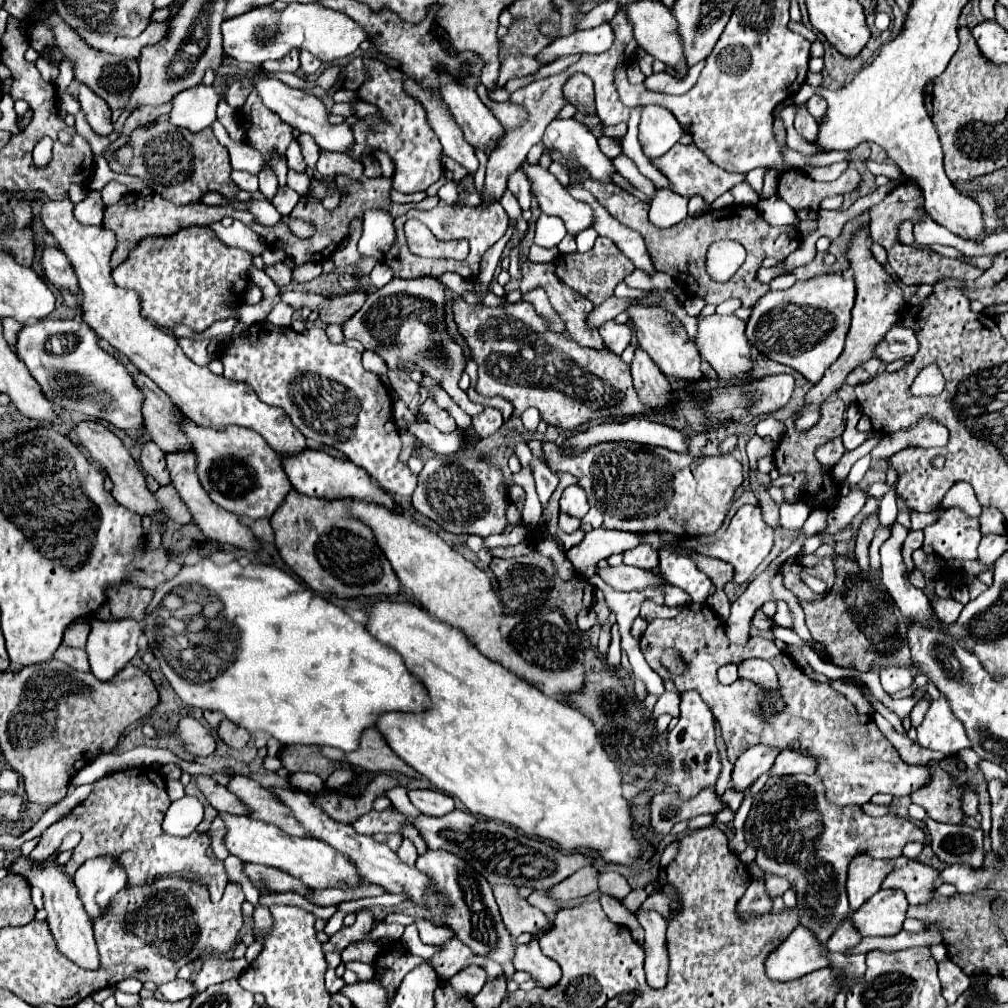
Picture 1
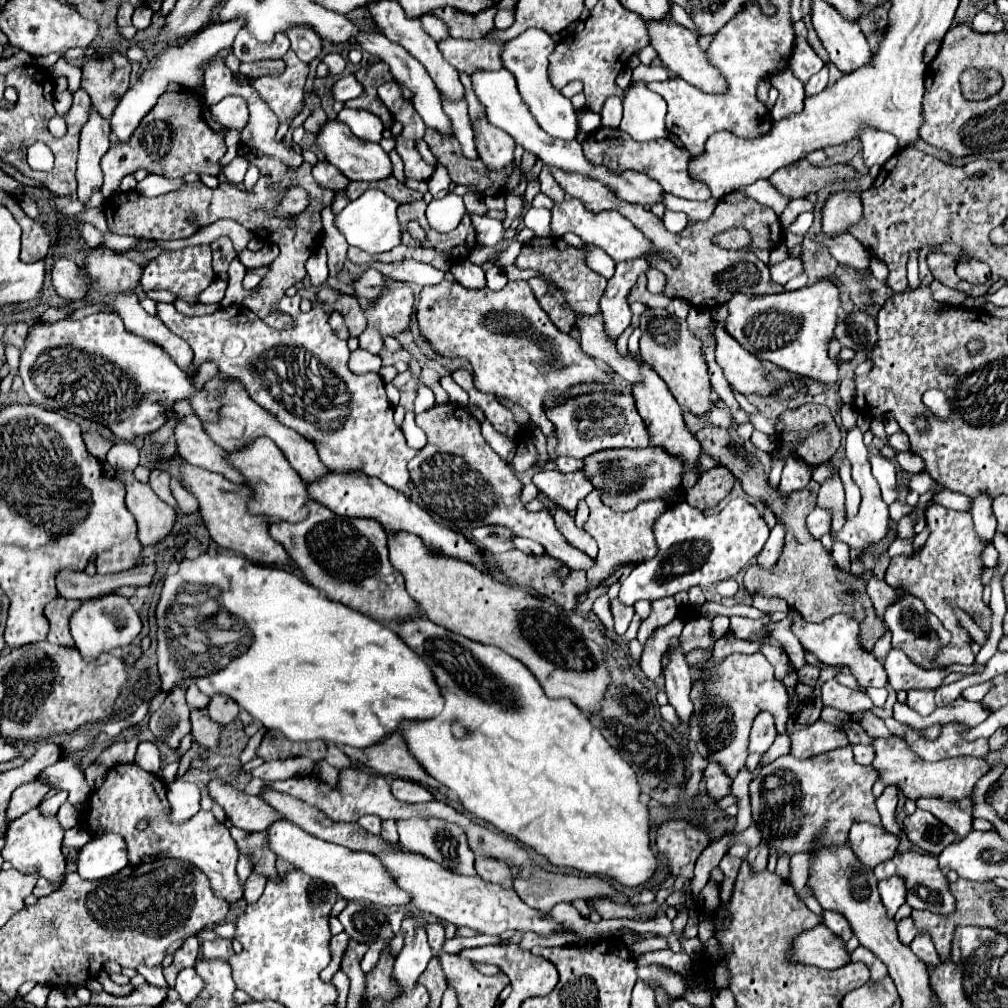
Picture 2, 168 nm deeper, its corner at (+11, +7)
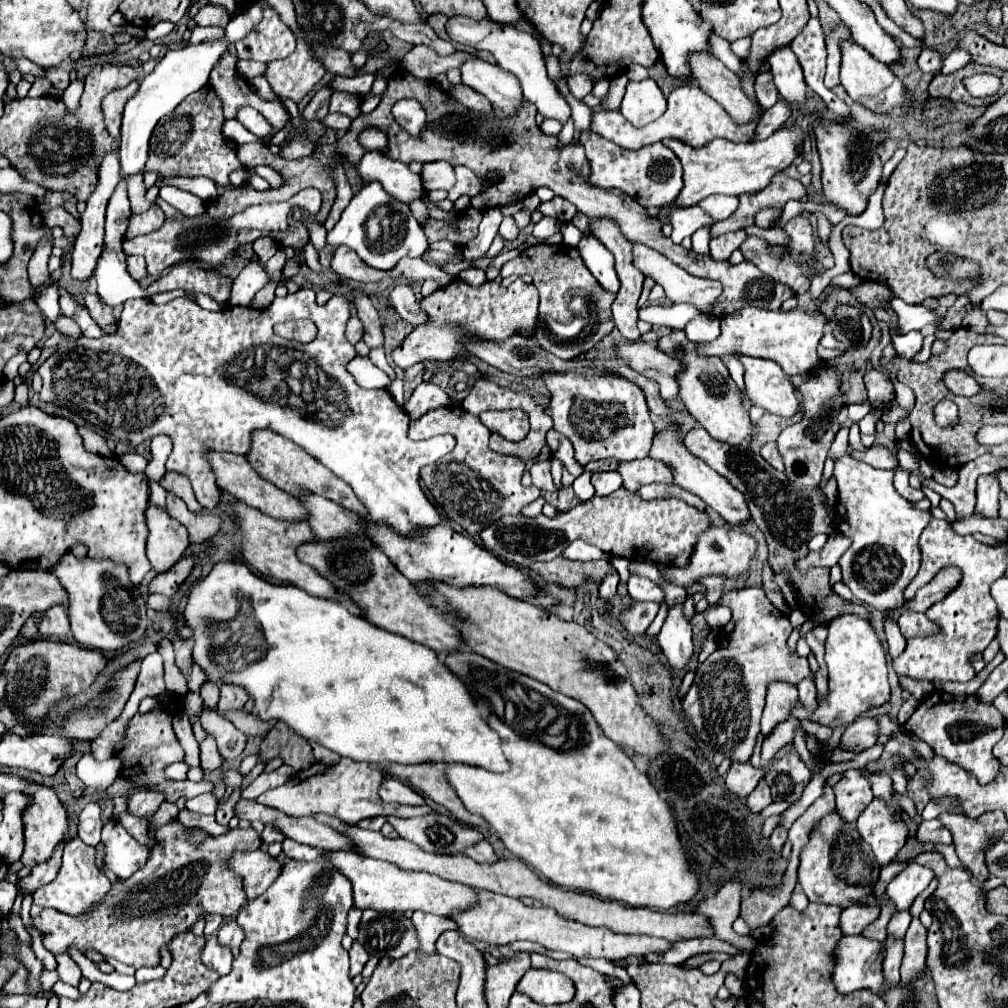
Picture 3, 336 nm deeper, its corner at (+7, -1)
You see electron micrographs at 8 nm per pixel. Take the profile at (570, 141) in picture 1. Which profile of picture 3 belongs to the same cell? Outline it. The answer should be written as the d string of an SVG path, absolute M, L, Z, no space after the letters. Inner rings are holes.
M462 16L450 18L450 24L446 24L446 32L450 34L450 40L454 40L454 42L472 46L476 50L490 50L494 54L494 58L496 58L496 64L502 70L508 70L508 72L518 76L524 98L536 106L538 114L542 114L544 120L546 118L554 118L560 124L568 122L570 106L558 94L558 88L554 86L554 82L548 78L546 66L544 66L544 54L540 50L540 42L536 42L536 38L532 34L518 32L516 28L506 26L506 24L496 24L490 18L474 22L474 20L462 18Z

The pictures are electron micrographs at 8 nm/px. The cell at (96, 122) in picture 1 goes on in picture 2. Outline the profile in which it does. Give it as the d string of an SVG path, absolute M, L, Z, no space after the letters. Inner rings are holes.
M94 108L90 120L84 124L80 134L80 154L78 154L78 200L88 202L92 192L102 188L100 158L110 148L110 122L100 118Z

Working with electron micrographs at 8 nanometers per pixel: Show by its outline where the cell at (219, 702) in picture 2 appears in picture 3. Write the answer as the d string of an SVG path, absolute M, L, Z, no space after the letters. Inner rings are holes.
M220 686L220 702L216 706L216 712L226 716L228 712L240 710L248 700L248 694L242 688L236 686Z

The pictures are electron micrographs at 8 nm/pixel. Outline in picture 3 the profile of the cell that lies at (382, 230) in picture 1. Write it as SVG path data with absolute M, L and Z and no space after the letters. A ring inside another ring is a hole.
M370 182L354 194L338 224L328 232L328 250L320 252L320 264L322 260L328 260L330 264L330 248L340 244L354 250L368 266L378 270L394 268L400 258L418 258L428 248L426 236L412 216L410 206L388 196L378 182Z

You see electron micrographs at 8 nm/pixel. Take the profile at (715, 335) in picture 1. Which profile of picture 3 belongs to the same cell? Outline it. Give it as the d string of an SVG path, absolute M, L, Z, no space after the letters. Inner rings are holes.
M742 354L736 358L744 366L746 396L754 406L784 418L790 418L798 412L800 400L790 382L790 376L786 376L776 362Z

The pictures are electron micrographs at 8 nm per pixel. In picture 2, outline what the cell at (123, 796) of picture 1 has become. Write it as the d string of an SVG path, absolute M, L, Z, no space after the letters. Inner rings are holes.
M128 762L112 766L104 786L92 792L90 810L88 816L84 816L84 822L94 834L116 832L124 836L128 844L128 858L134 866L156 858L190 860L210 878L210 884L218 896L224 896L224 900L228 902L240 900L244 894L244 888L236 874L240 850L232 840L228 828L220 824L210 810L198 810L190 820L180 824L172 824L168 820L168 814L170 804L166 800L166 784L162 784L154 774L142 770L136 762ZM142 818L148 818L150 822L144 832L136 828Z

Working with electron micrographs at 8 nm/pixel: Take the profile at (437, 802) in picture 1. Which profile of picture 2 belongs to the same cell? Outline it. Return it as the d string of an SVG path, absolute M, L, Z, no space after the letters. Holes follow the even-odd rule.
M392 778L390 790L392 790L394 798L398 798L400 802L416 804L416 802L430 802L432 800L432 794L424 786L410 782L410 780L402 780L402 778Z

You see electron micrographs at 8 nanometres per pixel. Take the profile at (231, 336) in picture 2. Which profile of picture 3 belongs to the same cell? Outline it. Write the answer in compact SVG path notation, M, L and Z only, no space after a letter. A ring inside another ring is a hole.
M300 288L296 294L288 294L286 298L274 298L274 302L264 308L264 310L256 310L256 308L242 308L242 306L236 306L236 308L224 308L220 312L208 312L208 310L202 310L196 302L190 302L186 298L176 298L176 300L170 300L166 304L146 304L142 298L138 300L128 300L124 304L124 310L122 310L122 318L120 318L120 328L116 334L108 334L108 336L102 336L102 338L78 338L78 340L72 340L70 344L66 346L60 346L40 368L38 368L38 374L42 378L42 390L40 390L40 402L50 402L54 406L60 406L76 416L80 416L82 420L86 420L88 424L104 430L106 434L110 434L112 438L116 440L128 440L132 446L138 446L140 440L146 440L146 438L152 438L156 434L166 434L172 438L174 442L174 450L172 450L168 457L165 467L170 472L178 472L178 474L184 474L190 482L192 482L192 488L194 488L194 494L196 494L196 500L202 504L202 508L210 510L218 504L220 500L220 490L214 482L214 474L210 470L210 464L206 462L204 458L204 448L214 448L214 450L226 450L226 452L234 452L234 454L246 454L248 448L250 448L250 432L256 430L256 428L272 428L274 432L278 432L280 436L286 436L290 440L294 440L298 446L302 446L304 450L310 450L312 456L318 460L318 462L324 462L326 468L330 468L338 478L342 478L346 484L352 486L352 490L356 492L356 496L360 498L360 502L366 506L368 510L368 516L370 520L378 520L378 522L384 522L384 524L390 524L396 532L400 534L410 534L412 528L418 528L418 526L432 526L432 524L438 524L442 520L442 516L436 512L436 508L432 506L432 502L424 496L420 484L418 484L418 472L422 466L426 464L432 464L436 460L440 460L442 456L446 456L452 448L454 448L454 438L452 436L436 436L432 438L432 442L412 442L408 438L408 428L410 418L407 414L404 414L404 410L392 400L390 392L388 390L366 390L366 388L360 388L354 378L350 376L350 372L346 370L346 364L350 358L356 356L354 352L354 346L346 340L344 336L344 330L346 330L346 322L350 318L350 306L348 306L348 300L346 296L342 296L340 292L334 294L324 306L318 306L316 304L316 294L312 288ZM300 318L310 318L316 326L318 326L318 336L308 342L308 344L300 344L300 342L294 342L294 340L284 340L280 336L276 336L272 332L272 326L286 322L286 320L300 320Z

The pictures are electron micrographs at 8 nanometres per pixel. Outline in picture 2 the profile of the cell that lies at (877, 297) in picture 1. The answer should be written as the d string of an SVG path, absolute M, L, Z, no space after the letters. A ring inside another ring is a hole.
M838 192L830 196L822 208L822 230L830 236L846 232L848 224L856 224L862 216L858 192Z

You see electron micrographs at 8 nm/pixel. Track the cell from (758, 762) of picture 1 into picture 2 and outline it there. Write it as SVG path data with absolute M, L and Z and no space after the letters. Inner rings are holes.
M760 712L754 720L754 726L752 726L748 750L764 754L772 746L776 734L778 732L776 732L776 724L774 724L774 716L768 712Z

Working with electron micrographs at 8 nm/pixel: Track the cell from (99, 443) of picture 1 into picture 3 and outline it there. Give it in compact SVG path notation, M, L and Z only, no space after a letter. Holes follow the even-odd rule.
M148 502L146 508L146 524L148 524L148 542L146 552L156 574L166 572L188 548L188 530L168 516L164 508L152 506Z

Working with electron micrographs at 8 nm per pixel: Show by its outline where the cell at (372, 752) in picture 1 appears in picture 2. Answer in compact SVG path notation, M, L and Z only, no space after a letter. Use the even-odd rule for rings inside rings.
M392 734L384 744L376 744L372 748L366 748L364 752L366 752L366 758L362 760L362 764L376 770L382 776L404 778L420 786L440 788L440 782L434 780L422 768L422 764L418 764L418 760L412 756L412 752L408 750L400 734Z

